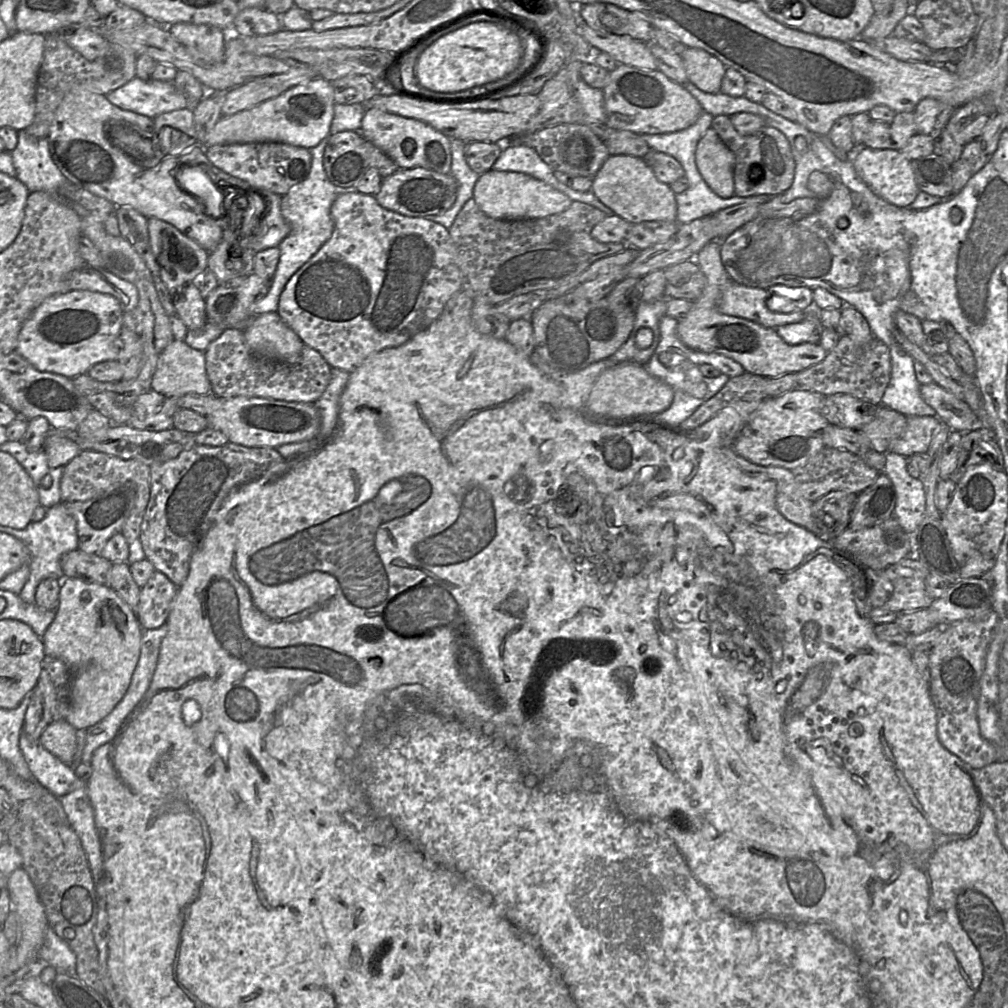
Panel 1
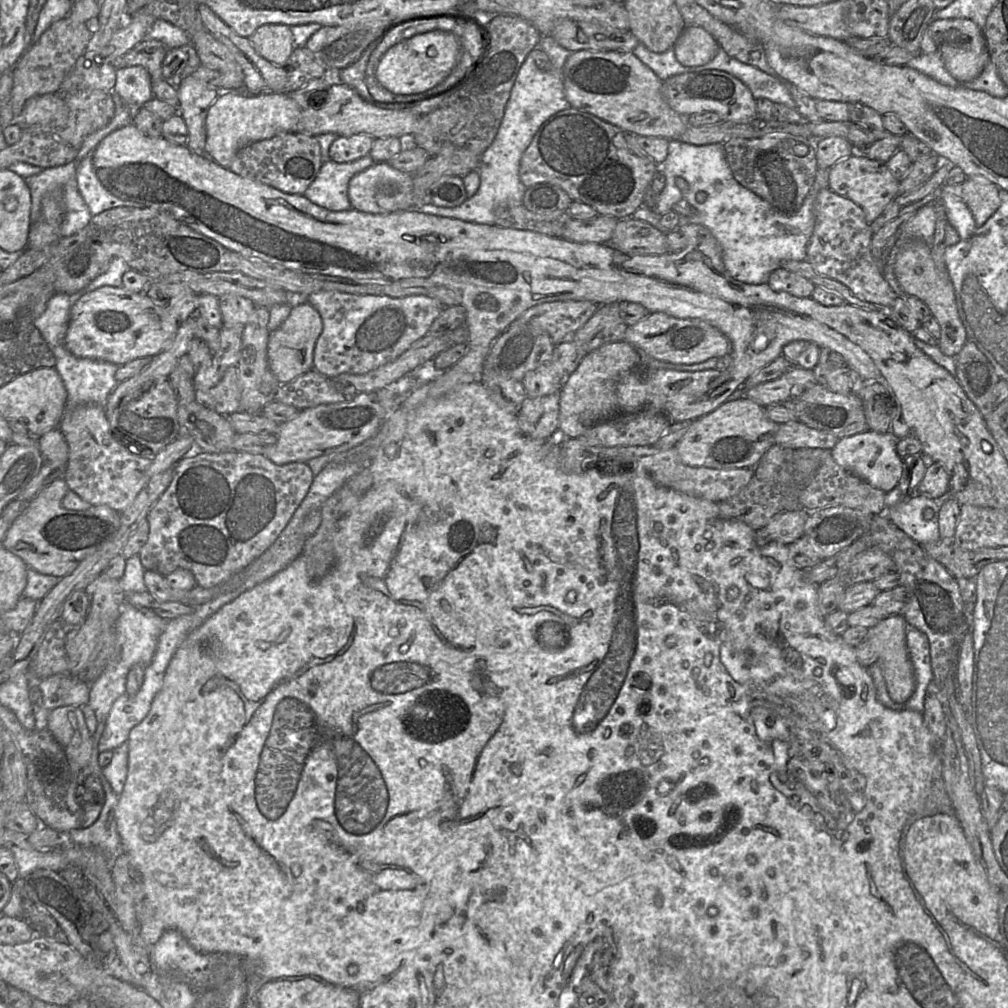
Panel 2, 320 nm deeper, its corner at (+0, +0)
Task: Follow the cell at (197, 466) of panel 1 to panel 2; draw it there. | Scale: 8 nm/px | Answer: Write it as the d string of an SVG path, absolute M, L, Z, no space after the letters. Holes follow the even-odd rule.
M202 452L193 457L183 458L174 467L174 474L170 485L147 516L150 532L147 543L142 547L139 553L143 567L145 570L157 572L164 577L177 569L190 570L196 579L196 585L202 588L211 588L229 580L234 574L242 571L259 558L275 542L304 500L313 479L314 475L306 462L292 462L284 465L277 465L262 454L250 454L247 452Z

